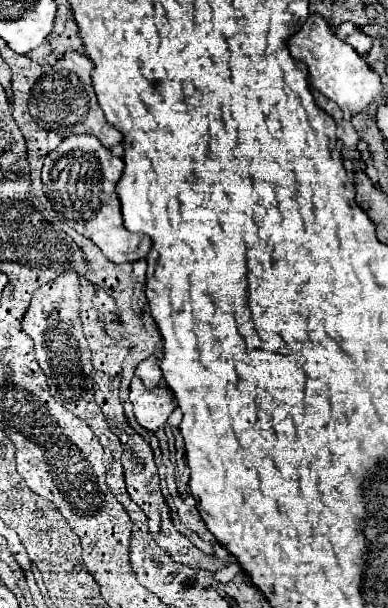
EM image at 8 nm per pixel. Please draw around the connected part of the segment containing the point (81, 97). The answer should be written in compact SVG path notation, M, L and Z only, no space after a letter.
M67 50L65 56L51 68L51 72L43 74L41 80L37 80L37 84L33 86L31 98L29 98L29 112L41 128L53 130L61 138L71 134L91 134L99 138L103 146L111 148L119 144L123 136L105 120L103 110L97 104L97 98L91 86L91 70L93 70L93 62L89 60L89 56L79 54L75 50Z

